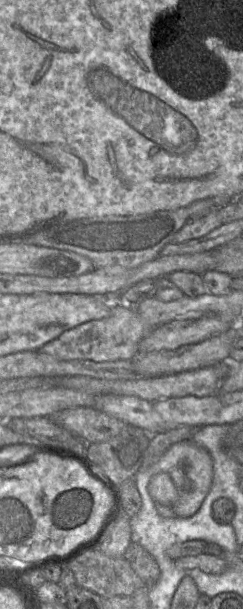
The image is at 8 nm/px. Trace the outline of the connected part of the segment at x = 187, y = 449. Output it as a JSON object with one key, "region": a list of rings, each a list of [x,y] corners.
{"region":[[[183,440],[173,444],[157,462],[147,468],[141,468],[131,480],[136,482],[140,471],[150,472],[151,477],[157,473],[166,473],[172,479],[177,489],[177,499],[172,510],[178,517],[190,517],[200,508],[208,494],[213,480],[213,463],[210,454],[202,447],[190,440]]]}

